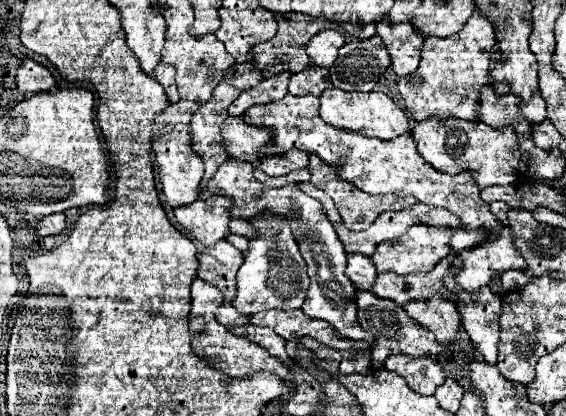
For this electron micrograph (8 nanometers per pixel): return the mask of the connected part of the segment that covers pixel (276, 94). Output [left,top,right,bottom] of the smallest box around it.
[229,70,291,116]

